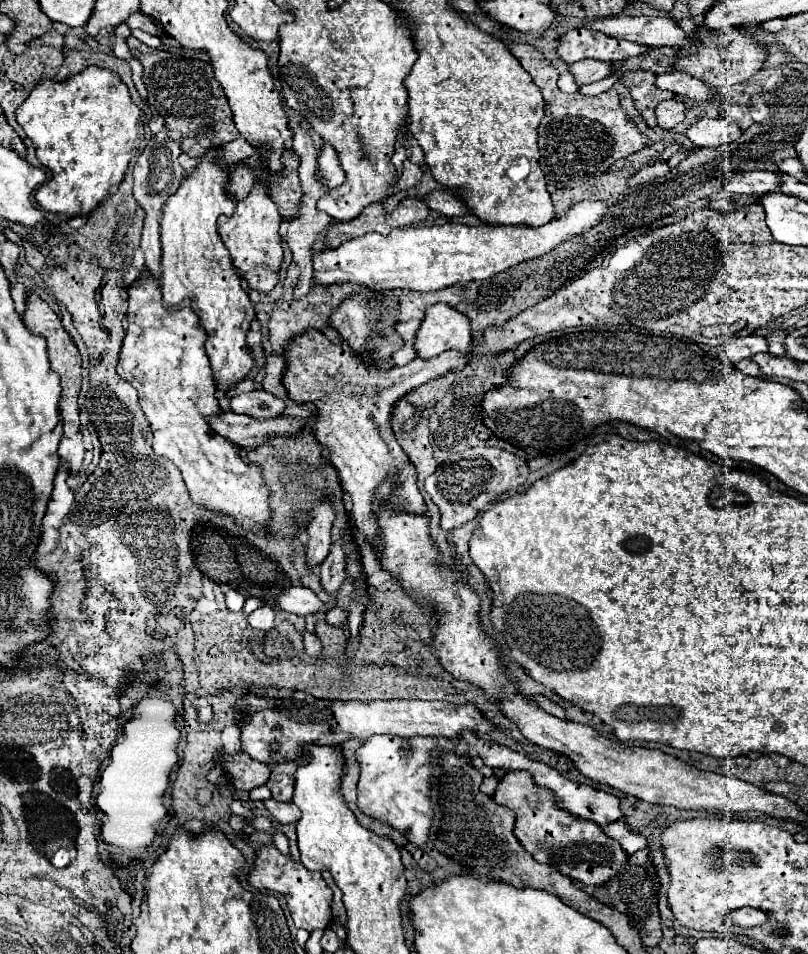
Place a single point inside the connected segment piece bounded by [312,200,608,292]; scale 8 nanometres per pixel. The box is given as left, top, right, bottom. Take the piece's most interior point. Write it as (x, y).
(424, 258)

